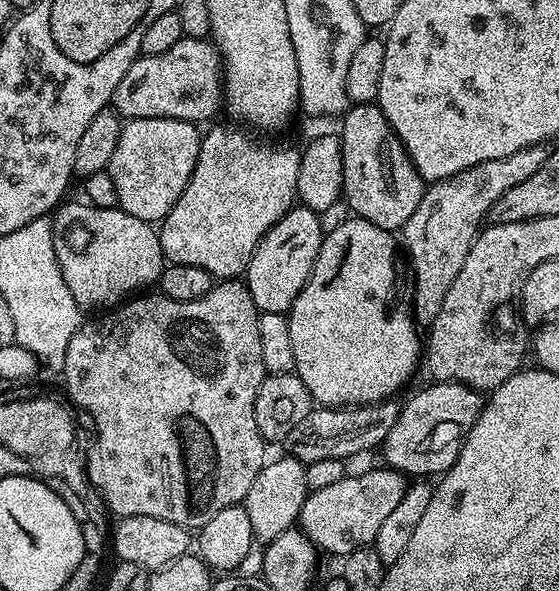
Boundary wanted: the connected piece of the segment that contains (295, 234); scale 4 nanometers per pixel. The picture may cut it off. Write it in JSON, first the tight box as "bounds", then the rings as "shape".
{"bounds":[243,206,322,313],"shape":[[[304,206],[290,208],[275,226],[271,226],[271,230],[267,230],[267,234],[263,234],[259,246],[255,246],[255,254],[251,254],[249,267],[243,273],[258,313],[288,313],[315,266],[322,239],[320,215]]]}

